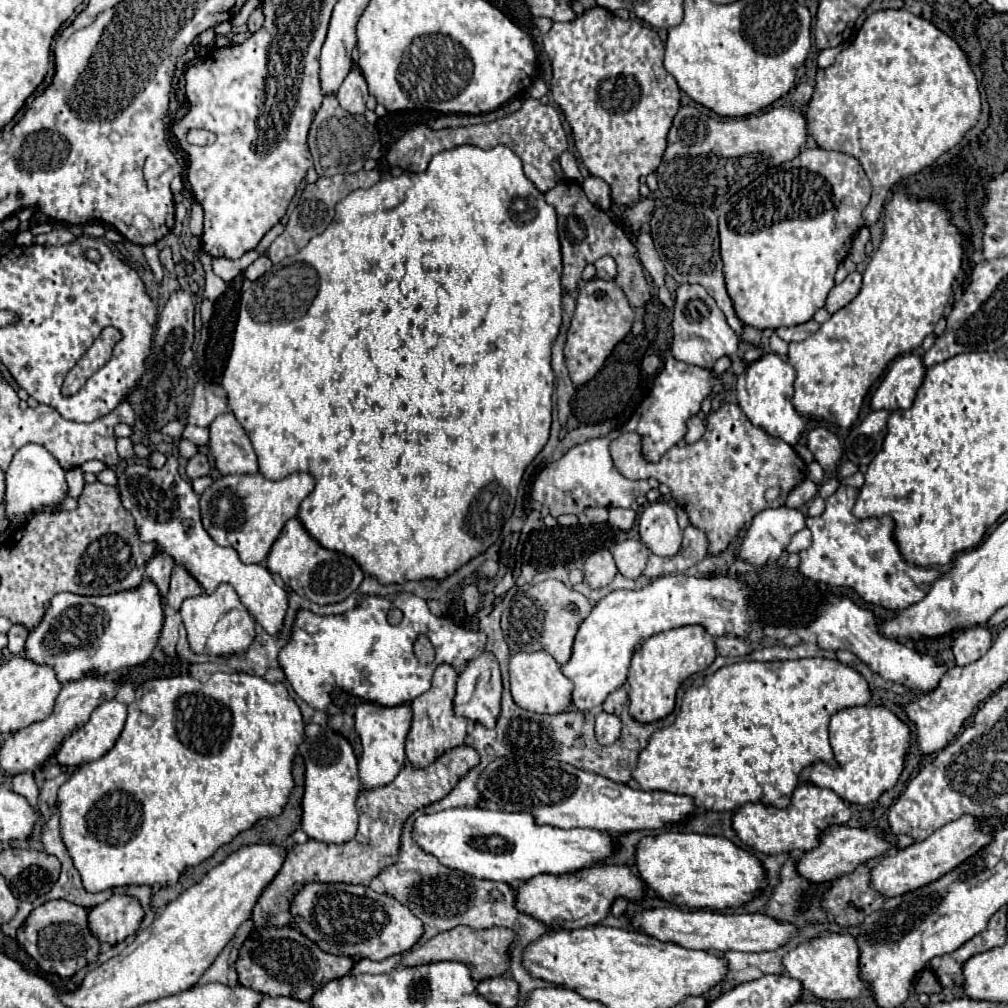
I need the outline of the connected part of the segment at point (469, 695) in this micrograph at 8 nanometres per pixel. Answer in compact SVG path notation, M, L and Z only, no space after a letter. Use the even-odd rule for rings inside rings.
M481 652L463 668L463 672L457 678L457 696L453 700L455 714L465 716L473 722L481 722L485 728L493 728L499 714L501 690L503 686L501 686L501 674L499 674L499 664L497 664L495 654Z

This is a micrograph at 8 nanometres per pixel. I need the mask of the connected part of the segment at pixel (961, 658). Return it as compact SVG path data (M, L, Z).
M985 626L967 628L959 634L959 638L953 644L953 654L957 666L967 666L971 662L977 662L991 646L991 634Z

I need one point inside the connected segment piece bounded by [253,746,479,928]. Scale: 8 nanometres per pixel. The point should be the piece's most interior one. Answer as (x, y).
(382, 811)

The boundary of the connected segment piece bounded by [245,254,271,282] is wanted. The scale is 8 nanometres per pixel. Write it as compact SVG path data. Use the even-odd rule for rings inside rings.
M261 254L261 258L257 258L257 260L245 270L245 278L251 280L251 282L255 282L259 276L263 276L263 274L267 272L267 264L271 264L269 258L267 258L265 254Z

